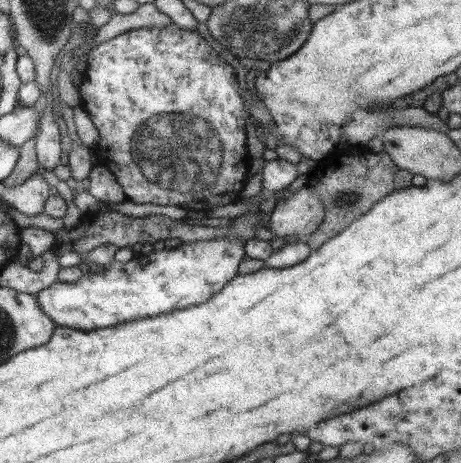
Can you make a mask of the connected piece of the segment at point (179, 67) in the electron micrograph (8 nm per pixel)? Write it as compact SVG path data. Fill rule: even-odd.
M171 23L167 27L132 29L117 35L117 37L112 37L101 45L95 45L89 53L87 70L82 73L82 77L81 86L78 87L82 100L81 106L85 108L85 111L88 111L101 138L96 145L90 147L90 150L93 150L93 154L97 156L97 164L111 170L115 180L123 187L129 201L135 204L179 206L185 207L187 210L203 209L207 212L241 199L240 194L246 186L245 177L247 177L251 161L251 154L247 149L246 120L248 119L248 111L244 99L239 94L238 80L234 75L233 67L226 63L219 53L215 52L207 42L206 36L201 36L197 31L183 29L175 23Z

